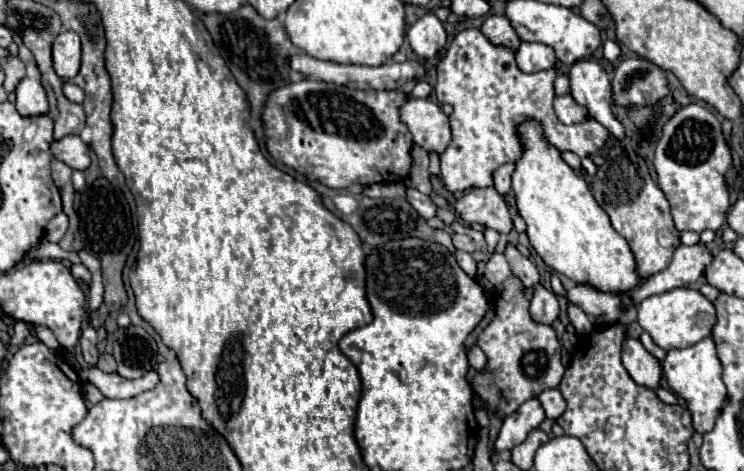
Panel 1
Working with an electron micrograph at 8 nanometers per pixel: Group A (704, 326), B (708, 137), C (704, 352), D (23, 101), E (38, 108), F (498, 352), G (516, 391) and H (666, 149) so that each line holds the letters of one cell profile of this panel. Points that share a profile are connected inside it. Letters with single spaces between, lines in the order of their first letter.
A
B H
C
D E
F G

